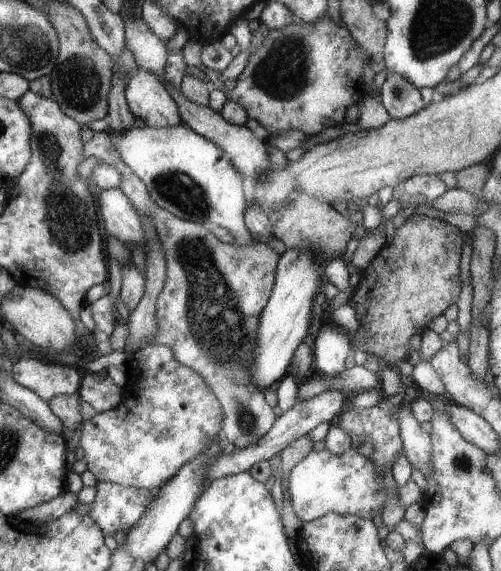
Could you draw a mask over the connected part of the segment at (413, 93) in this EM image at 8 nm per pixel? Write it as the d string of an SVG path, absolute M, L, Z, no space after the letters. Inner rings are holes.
M388 71L380 89L380 101L391 120L405 119L424 108L420 90L400 74Z

